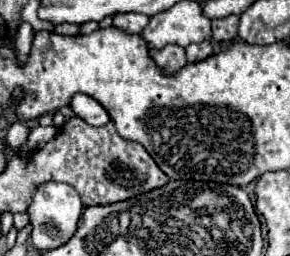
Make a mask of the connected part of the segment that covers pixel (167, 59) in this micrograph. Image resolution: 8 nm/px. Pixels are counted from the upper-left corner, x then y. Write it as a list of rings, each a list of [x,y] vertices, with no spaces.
[[[167,44],[161,50],[151,50],[151,56],[157,62],[157,66],[161,66],[169,74],[175,74],[179,68],[183,68],[187,64],[185,48],[177,46],[177,44]]]

